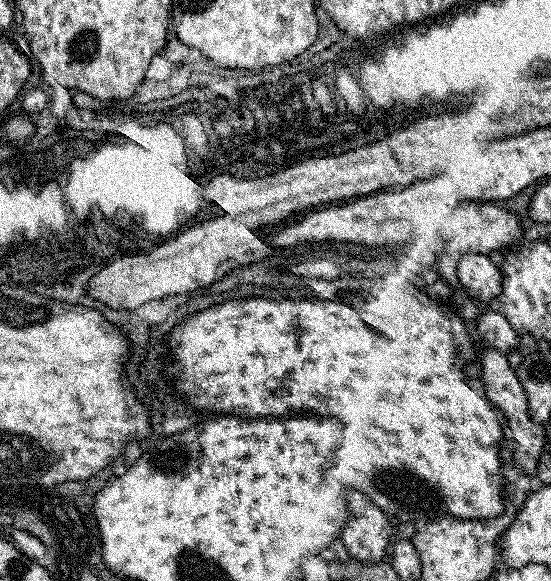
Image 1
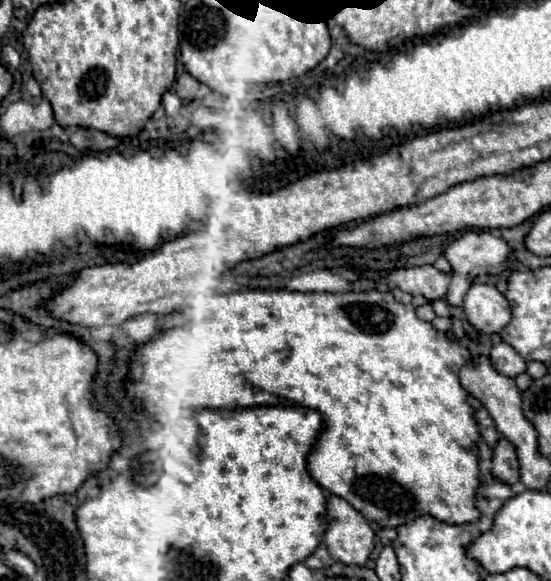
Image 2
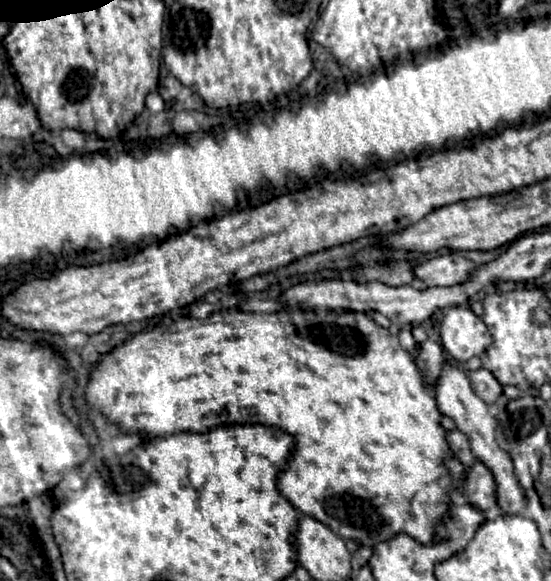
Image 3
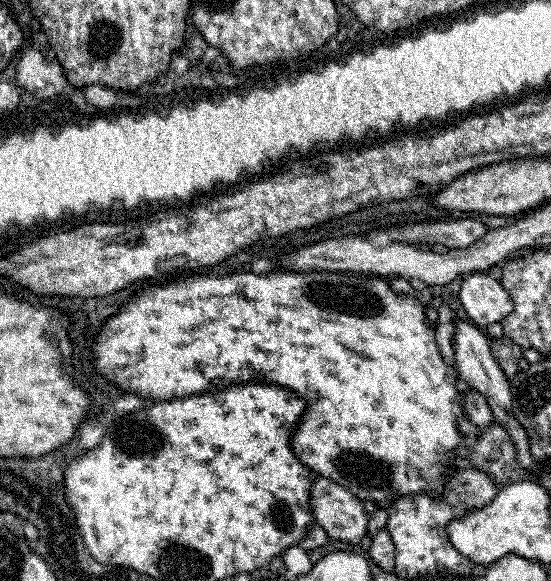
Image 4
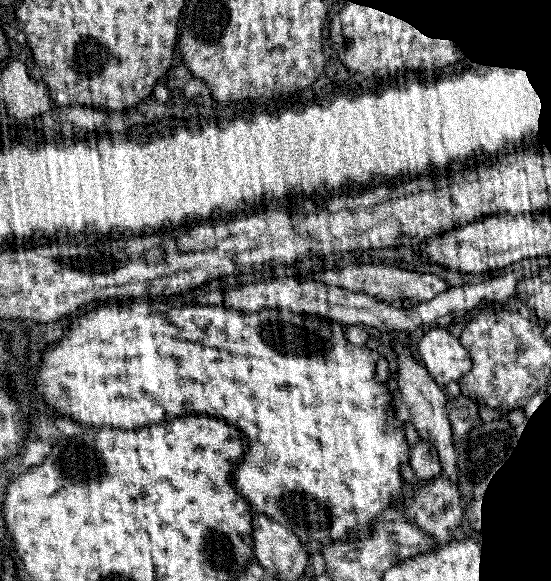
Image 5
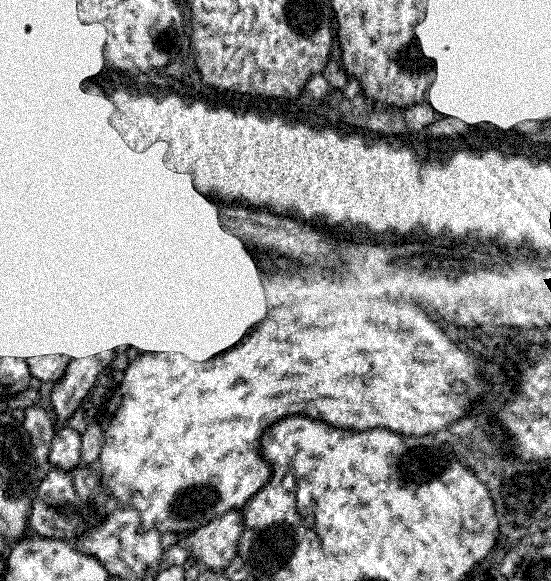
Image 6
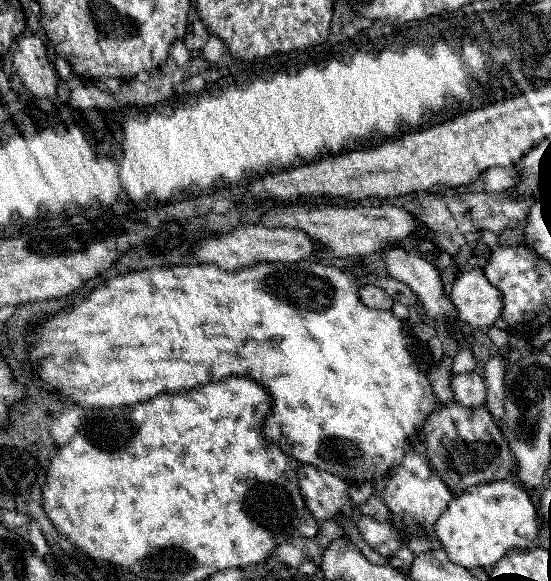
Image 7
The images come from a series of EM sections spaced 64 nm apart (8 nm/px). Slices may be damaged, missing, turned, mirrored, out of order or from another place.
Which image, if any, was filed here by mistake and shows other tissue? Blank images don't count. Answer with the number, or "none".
none

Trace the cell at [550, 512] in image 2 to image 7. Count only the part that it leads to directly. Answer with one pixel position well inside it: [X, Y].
[481, 525]

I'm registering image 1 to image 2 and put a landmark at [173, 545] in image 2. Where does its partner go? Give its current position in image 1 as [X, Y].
[184, 549]

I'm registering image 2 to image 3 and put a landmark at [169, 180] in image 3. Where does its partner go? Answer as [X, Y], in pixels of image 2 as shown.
[186, 175]

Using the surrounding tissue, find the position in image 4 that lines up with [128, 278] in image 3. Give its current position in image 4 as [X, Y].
[151, 239]

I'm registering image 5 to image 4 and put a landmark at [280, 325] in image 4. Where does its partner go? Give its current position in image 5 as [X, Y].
[239, 363]

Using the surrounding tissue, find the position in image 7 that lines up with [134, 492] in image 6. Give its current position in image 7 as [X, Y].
[407, 442]

